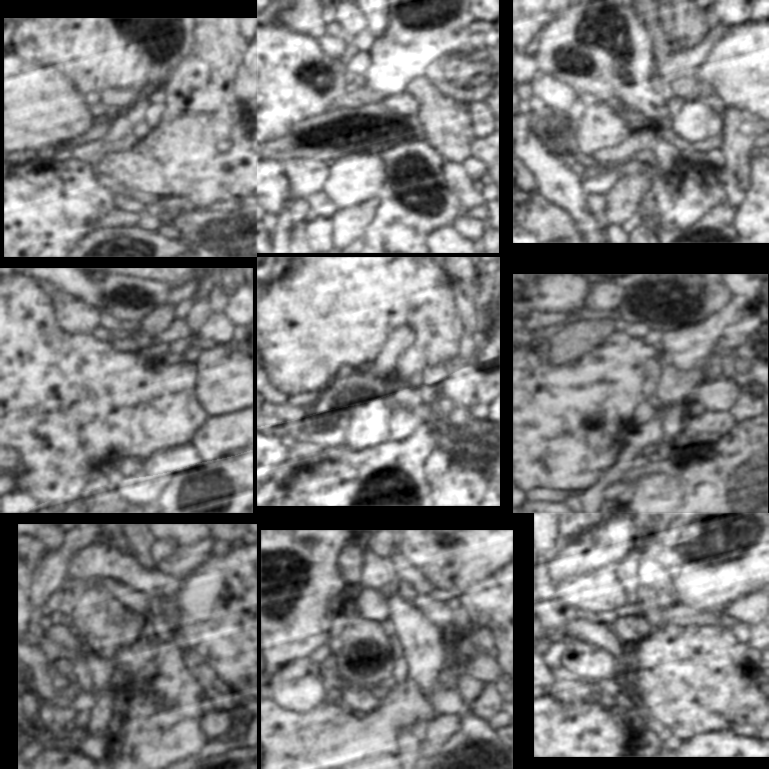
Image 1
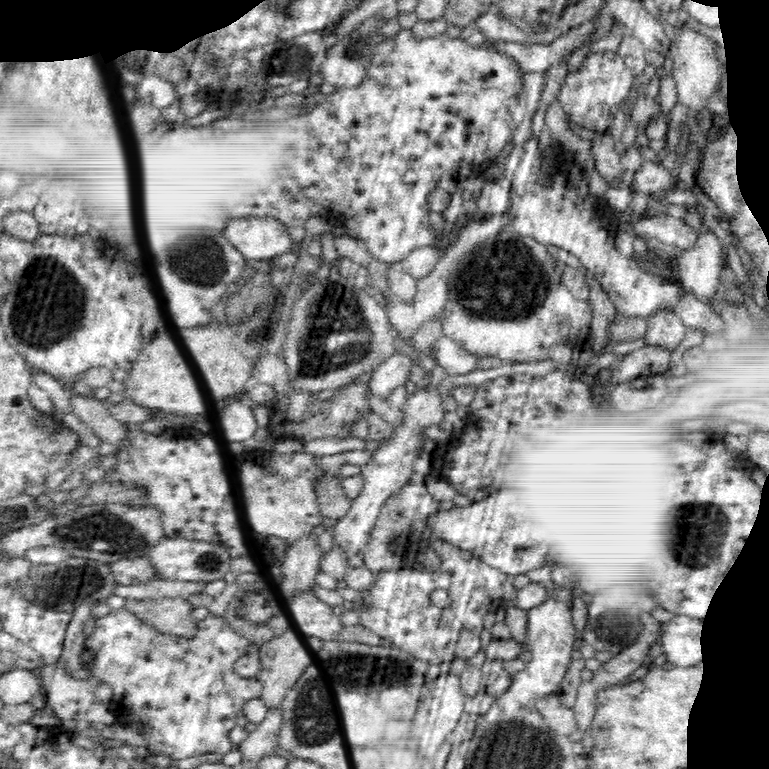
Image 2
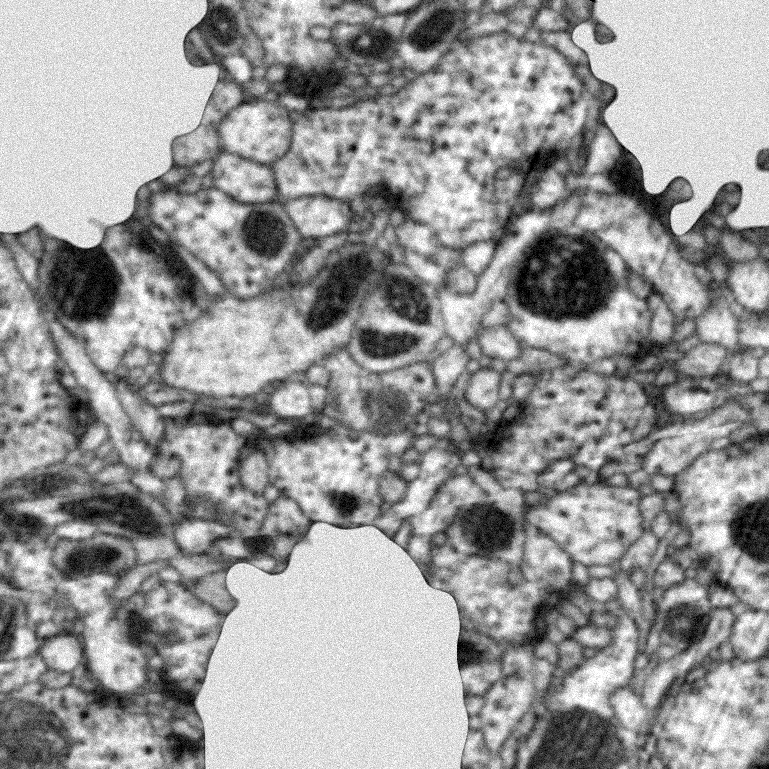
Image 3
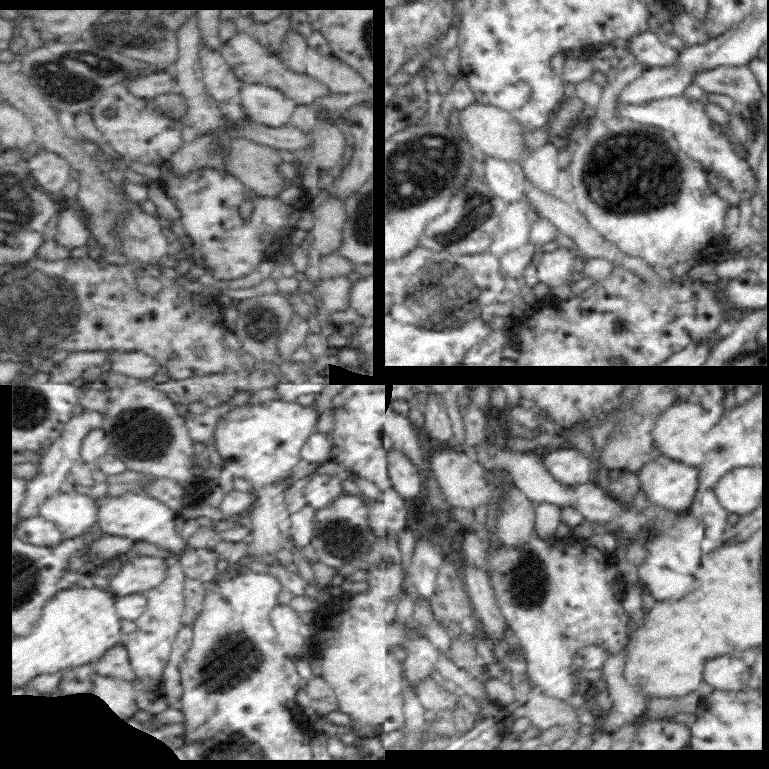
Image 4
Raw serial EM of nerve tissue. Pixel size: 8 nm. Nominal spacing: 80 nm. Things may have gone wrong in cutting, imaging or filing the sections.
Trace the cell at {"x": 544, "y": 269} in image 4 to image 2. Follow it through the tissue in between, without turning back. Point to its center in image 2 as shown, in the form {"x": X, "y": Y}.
{"x": 390, "y": 469}

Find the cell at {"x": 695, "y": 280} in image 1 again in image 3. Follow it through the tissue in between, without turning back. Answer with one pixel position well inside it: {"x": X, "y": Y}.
{"x": 82, "y": 561}

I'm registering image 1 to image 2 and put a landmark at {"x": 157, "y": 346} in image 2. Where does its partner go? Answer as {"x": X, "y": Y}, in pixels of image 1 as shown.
{"x": 43, "y": 77}

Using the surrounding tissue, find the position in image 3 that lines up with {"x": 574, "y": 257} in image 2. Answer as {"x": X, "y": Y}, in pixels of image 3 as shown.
{"x": 630, "y": 258}

